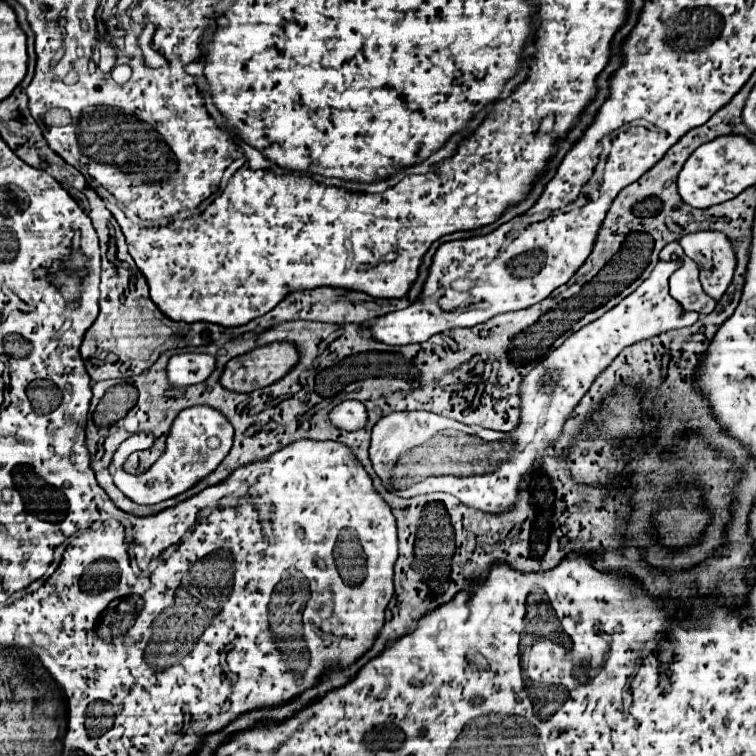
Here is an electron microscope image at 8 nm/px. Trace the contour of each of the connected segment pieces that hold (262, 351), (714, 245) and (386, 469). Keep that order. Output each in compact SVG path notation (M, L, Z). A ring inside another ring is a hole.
M293 344L259 346L247 354L231 358L221 374L221 386L233 392L253 392L281 380L297 364L297 348Z
M707 230L687 234L679 240L679 244L685 252L689 252L689 258L703 268L701 284L705 294L709 294L713 300L719 300L731 284L735 270L735 252L727 236Z
M659 260L651 276L627 298L623 298L617 306L613 306L609 312L605 312L595 322L583 326L581 330L573 332L559 348L553 348L547 352L545 358L535 362L535 368L521 380L521 420L515 430L511 432L497 432L487 430L481 426L465 426L457 420L443 418L433 412L425 410L413 410L413 412L393 412L385 418L381 418L373 426L373 438L369 456L373 462L375 472L383 480L383 484L393 490L399 496L417 496L425 492L447 492L457 496L465 506L481 510L481 512L509 512L513 510L513 504L517 504L521 494L521 480L533 472L535 462L551 450L555 440L561 436L565 422L571 418L575 406L581 402L581 398L589 392L595 378L605 370L605 366L611 364L611 360L617 358L617 354L645 338L653 338L655 334L669 332L675 328L693 326L697 322L697 312L687 312L669 296L669 276L673 274L671 262ZM477 434L507 434L503 440L483 440Z

